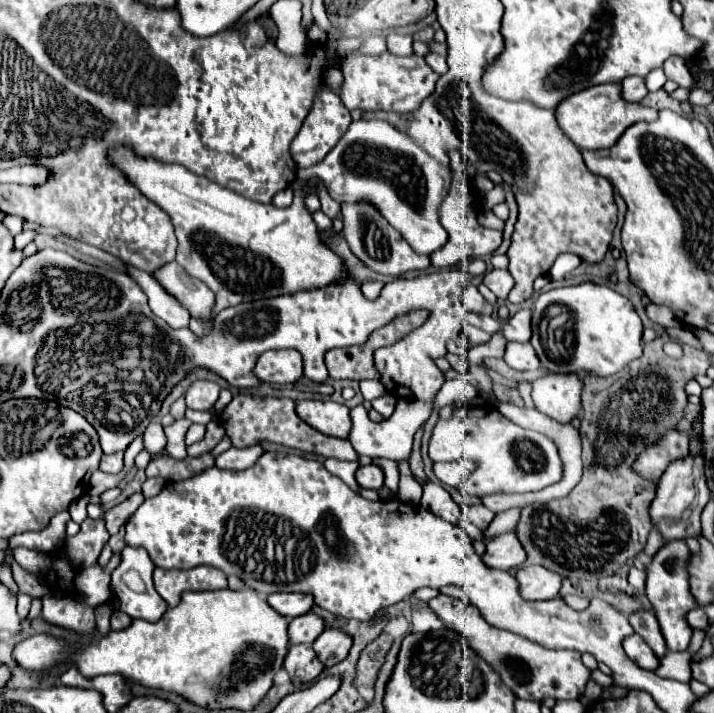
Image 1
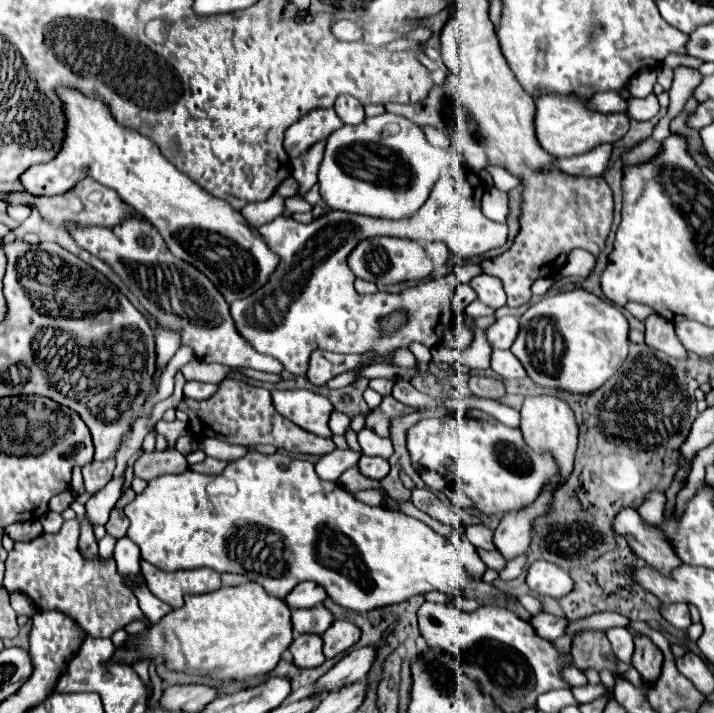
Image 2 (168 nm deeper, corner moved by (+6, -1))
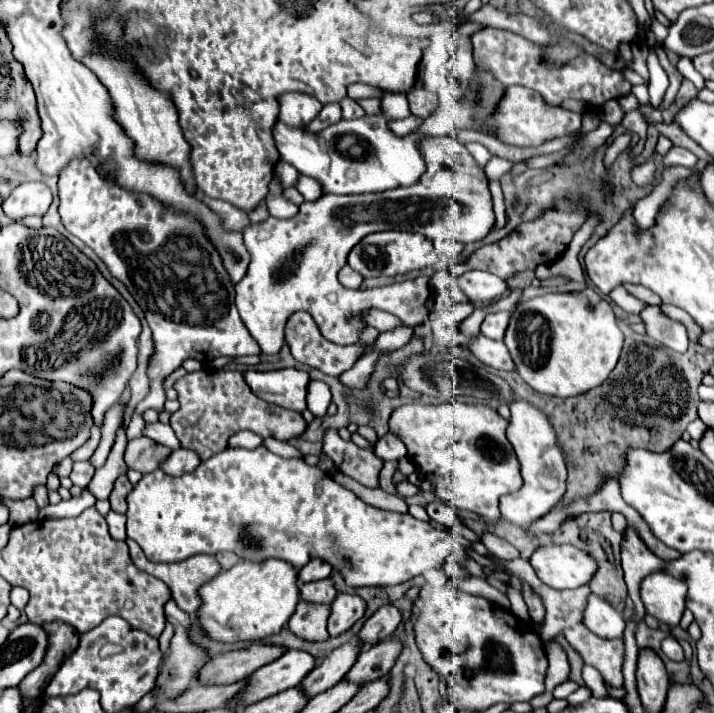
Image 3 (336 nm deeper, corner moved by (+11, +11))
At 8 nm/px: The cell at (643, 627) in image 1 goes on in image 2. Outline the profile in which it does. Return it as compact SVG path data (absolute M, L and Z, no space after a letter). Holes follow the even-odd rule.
M635 636L635 654L633 654L633 666L641 672L643 680L653 684L661 674L663 654L661 650L643 636Z

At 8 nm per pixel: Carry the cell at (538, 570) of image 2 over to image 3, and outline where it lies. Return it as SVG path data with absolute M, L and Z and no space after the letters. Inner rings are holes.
M572 544L538 546L530 556L530 564L538 578L556 590L588 584L598 568L596 560L588 552Z

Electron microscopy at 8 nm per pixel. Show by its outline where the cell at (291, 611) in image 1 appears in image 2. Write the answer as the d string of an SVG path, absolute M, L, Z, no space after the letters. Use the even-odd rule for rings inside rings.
M301 582L289 596L285 596L285 604L289 608L313 608L327 598L325 590L315 582Z

